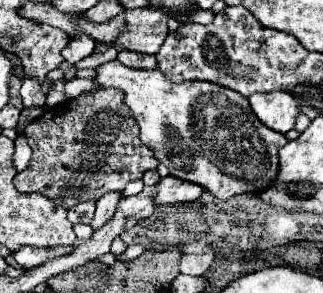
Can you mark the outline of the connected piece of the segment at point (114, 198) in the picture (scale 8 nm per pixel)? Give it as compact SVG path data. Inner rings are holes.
M120 192L104 194L104 196L96 202L96 214L94 214L94 218L92 218L90 226L92 226L94 230L102 228L102 226L110 220L110 214L114 214L114 206L116 206L120 200L122 200Z

